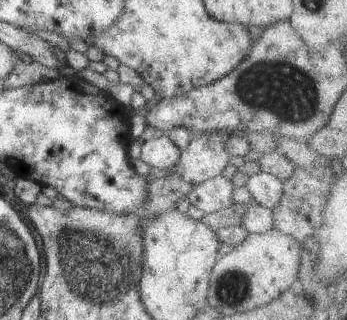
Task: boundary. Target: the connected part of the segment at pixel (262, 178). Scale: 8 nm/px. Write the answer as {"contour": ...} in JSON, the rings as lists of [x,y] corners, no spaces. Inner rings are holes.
{"contour":[[[262,171],[248,177],[245,187],[254,203],[271,210],[278,205],[278,201],[282,199],[282,193],[284,193],[283,180]]]}

